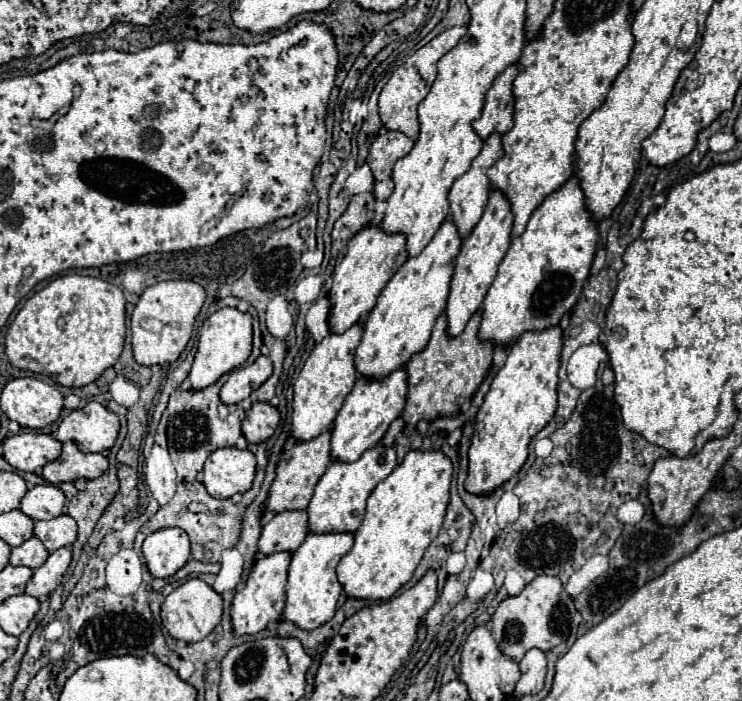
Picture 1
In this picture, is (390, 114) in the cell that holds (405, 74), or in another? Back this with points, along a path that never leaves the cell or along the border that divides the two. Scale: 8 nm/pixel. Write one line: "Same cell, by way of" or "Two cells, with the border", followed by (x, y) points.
Same cell, by way of (404, 91), (388, 109)

